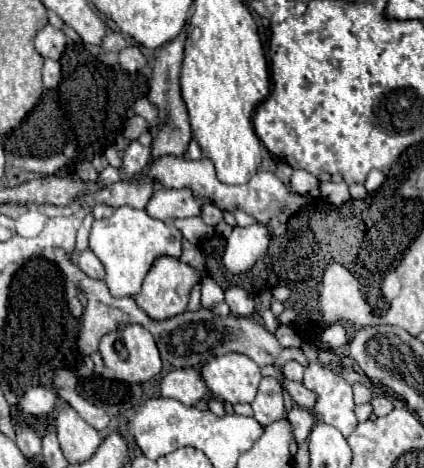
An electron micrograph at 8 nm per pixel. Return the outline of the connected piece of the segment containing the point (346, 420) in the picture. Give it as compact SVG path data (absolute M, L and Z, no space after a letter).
M306 344L302 346L308 358L312 358L310 366L304 370L304 386L316 394L316 404L312 408L312 414L334 428L342 432L344 438L348 438L354 428L358 426L356 414L354 414L354 396L348 382L344 382L340 376L330 372L328 368L320 366L316 362L316 346Z

